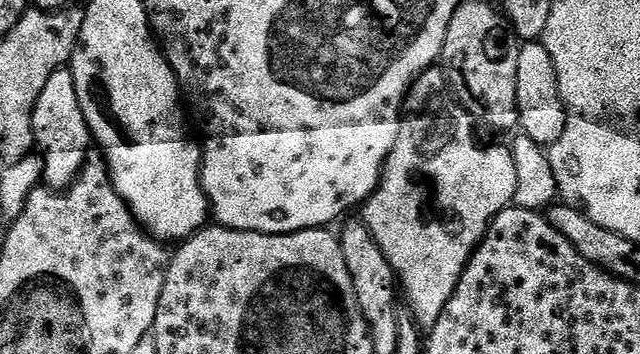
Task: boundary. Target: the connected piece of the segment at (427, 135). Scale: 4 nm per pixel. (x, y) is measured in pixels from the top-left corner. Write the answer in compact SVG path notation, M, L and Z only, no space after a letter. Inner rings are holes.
M434 66L422 72L414 80L412 86L409 87L409 93L405 96L405 106L401 113L399 134L395 138L393 149L389 151L389 157L385 159L385 167L381 174L381 183L377 185L377 188L370 194L369 199L363 205L363 211L365 211L363 223L369 227L369 232L375 238L379 250L383 250L387 262L393 267L394 272L396 272L399 288L403 293L403 300L409 303L411 310L409 312L413 320L416 321L417 327L421 330L431 329L435 326L435 322L439 322L439 314L443 314L443 310L447 306L447 302L451 298L451 294L455 290L455 286L459 282L459 278L463 274L467 262L473 257L473 252L480 246L482 240L485 239L485 232L489 228L489 223L501 211L513 204L517 179L515 178L515 158L512 151L508 147L480 148L477 145L476 138L473 137L473 128L475 129L473 117L469 115L467 109L454 96L444 71L440 67Z

